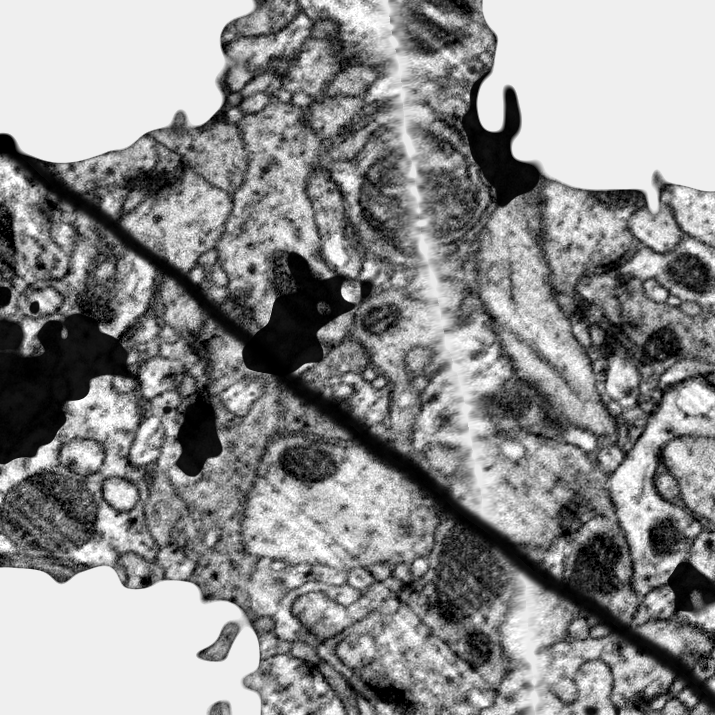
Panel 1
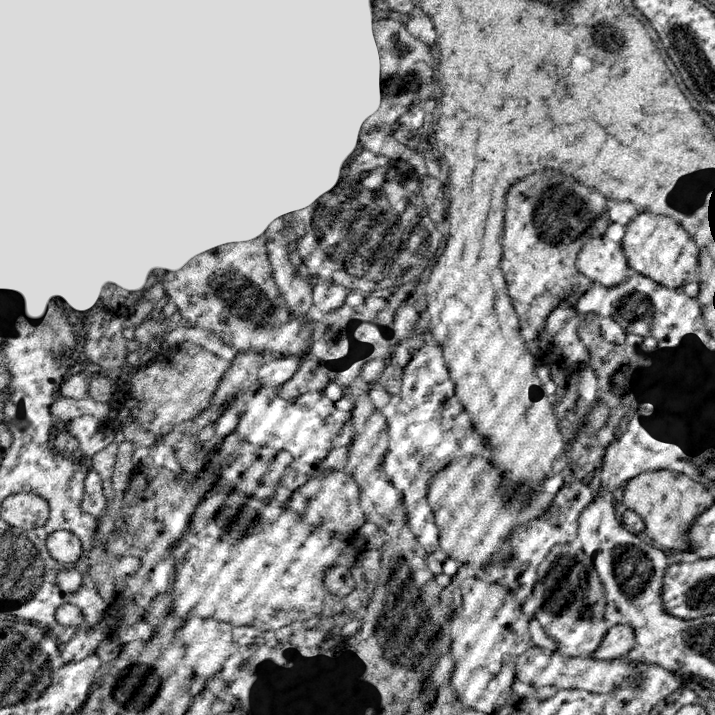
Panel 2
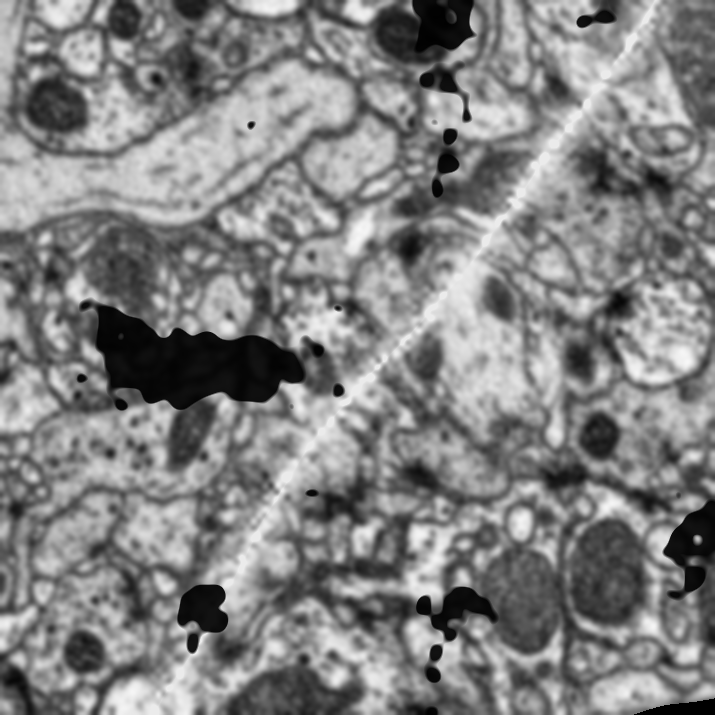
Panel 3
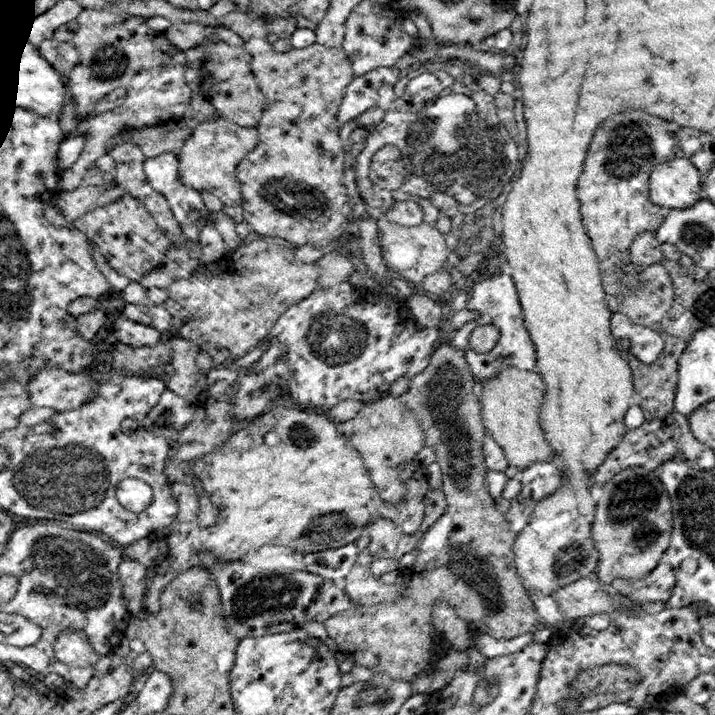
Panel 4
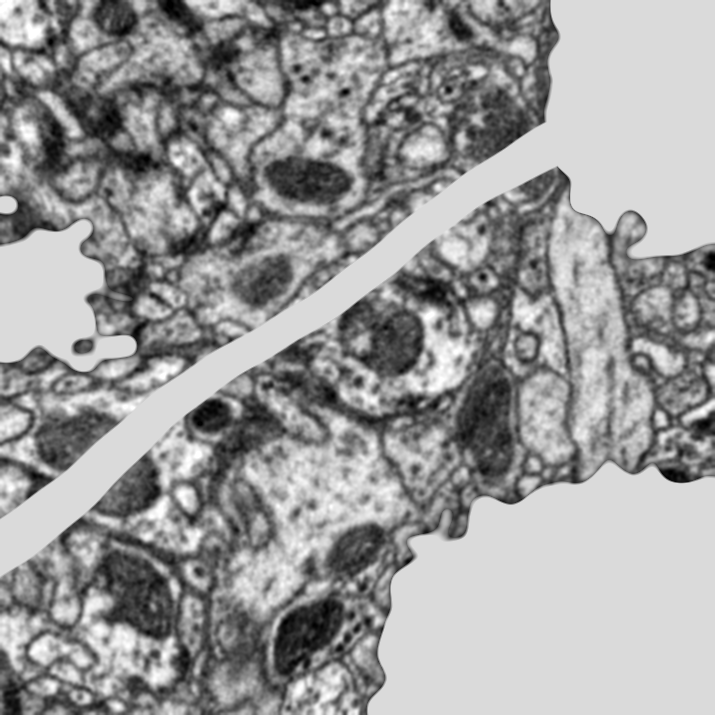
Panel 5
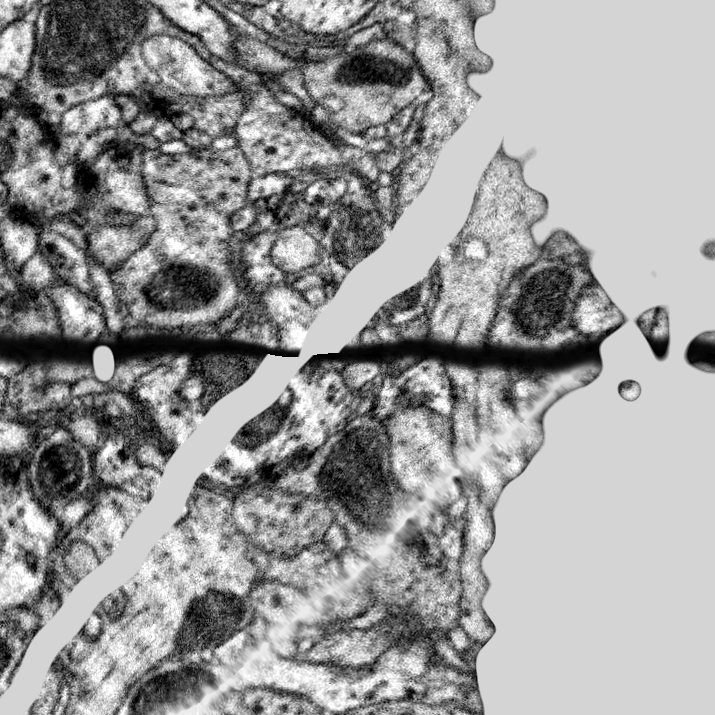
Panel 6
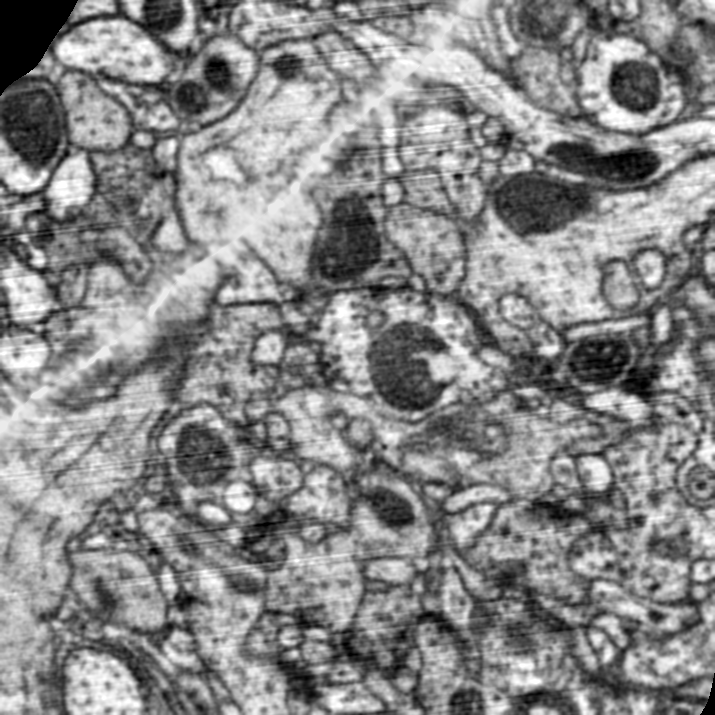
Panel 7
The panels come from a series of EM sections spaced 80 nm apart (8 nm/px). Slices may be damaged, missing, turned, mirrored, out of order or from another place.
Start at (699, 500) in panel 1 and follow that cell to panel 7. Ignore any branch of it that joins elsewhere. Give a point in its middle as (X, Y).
(96, 121)

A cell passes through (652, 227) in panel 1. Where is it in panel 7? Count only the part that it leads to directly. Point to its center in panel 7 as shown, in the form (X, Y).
(20, 353)

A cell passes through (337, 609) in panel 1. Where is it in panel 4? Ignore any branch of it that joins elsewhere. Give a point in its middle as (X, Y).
(364, 589)

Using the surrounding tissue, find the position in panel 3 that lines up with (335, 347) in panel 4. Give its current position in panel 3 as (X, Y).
(325, 369)

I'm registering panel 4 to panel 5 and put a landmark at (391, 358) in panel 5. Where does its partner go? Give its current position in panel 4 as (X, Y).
(343, 355)

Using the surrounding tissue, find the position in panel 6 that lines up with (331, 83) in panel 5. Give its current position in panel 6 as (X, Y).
(196, 188)

